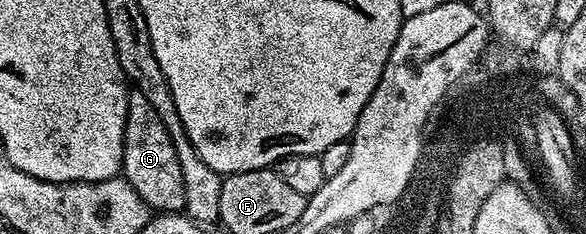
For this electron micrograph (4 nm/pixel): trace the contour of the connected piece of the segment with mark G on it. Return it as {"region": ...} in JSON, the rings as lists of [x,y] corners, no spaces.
{"region":[[[132,90],[127,96],[121,175],[129,185],[133,185],[133,189],[137,189],[137,197],[141,197],[141,201],[145,201],[145,205],[151,208],[152,212],[179,213],[183,211],[185,205],[185,177],[181,177],[181,161],[177,161],[177,153],[173,149],[169,129],[165,129],[161,117],[157,117],[157,109],[153,109],[153,105],[149,105],[149,100],[136,90]]]}

